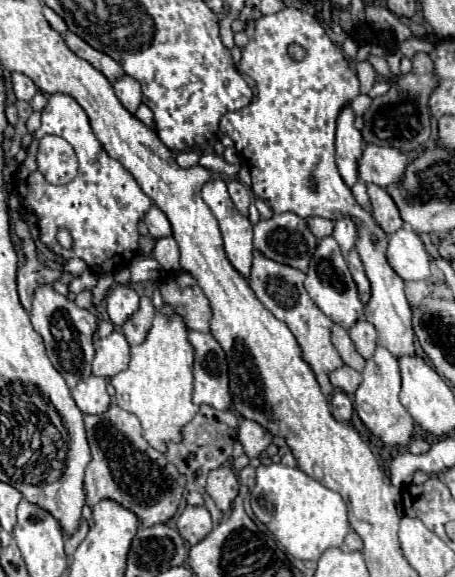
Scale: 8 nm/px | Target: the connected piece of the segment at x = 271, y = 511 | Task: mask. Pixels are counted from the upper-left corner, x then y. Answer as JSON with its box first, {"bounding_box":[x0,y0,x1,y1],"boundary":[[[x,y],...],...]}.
{"bounding_box":[251,464,351,560],"boundary":[[[269,464],[257,468],[257,482],[251,492],[253,514],[273,532],[285,550],[299,560],[317,560],[327,548],[343,546],[351,526],[343,498],[307,476],[299,468]]]}

